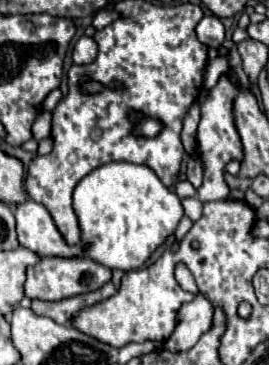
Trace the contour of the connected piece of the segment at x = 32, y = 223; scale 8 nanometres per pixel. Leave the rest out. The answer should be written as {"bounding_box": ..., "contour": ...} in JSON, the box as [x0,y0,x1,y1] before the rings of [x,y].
{"bounding_box":[16,199,88,257],"contour":[[[28,199],[22,205],[16,205],[16,233],[22,247],[42,255],[42,257],[84,257],[88,245],[68,245],[62,233],[56,229],[48,209],[44,205]]]}

